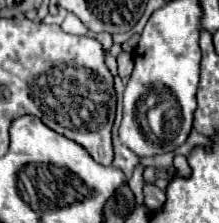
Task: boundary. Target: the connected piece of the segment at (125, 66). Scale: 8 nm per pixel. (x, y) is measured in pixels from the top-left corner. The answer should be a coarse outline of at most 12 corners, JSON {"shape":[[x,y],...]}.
{"shape":[[121,51],[117,57],[119,77],[133,71],[133,57]]}

